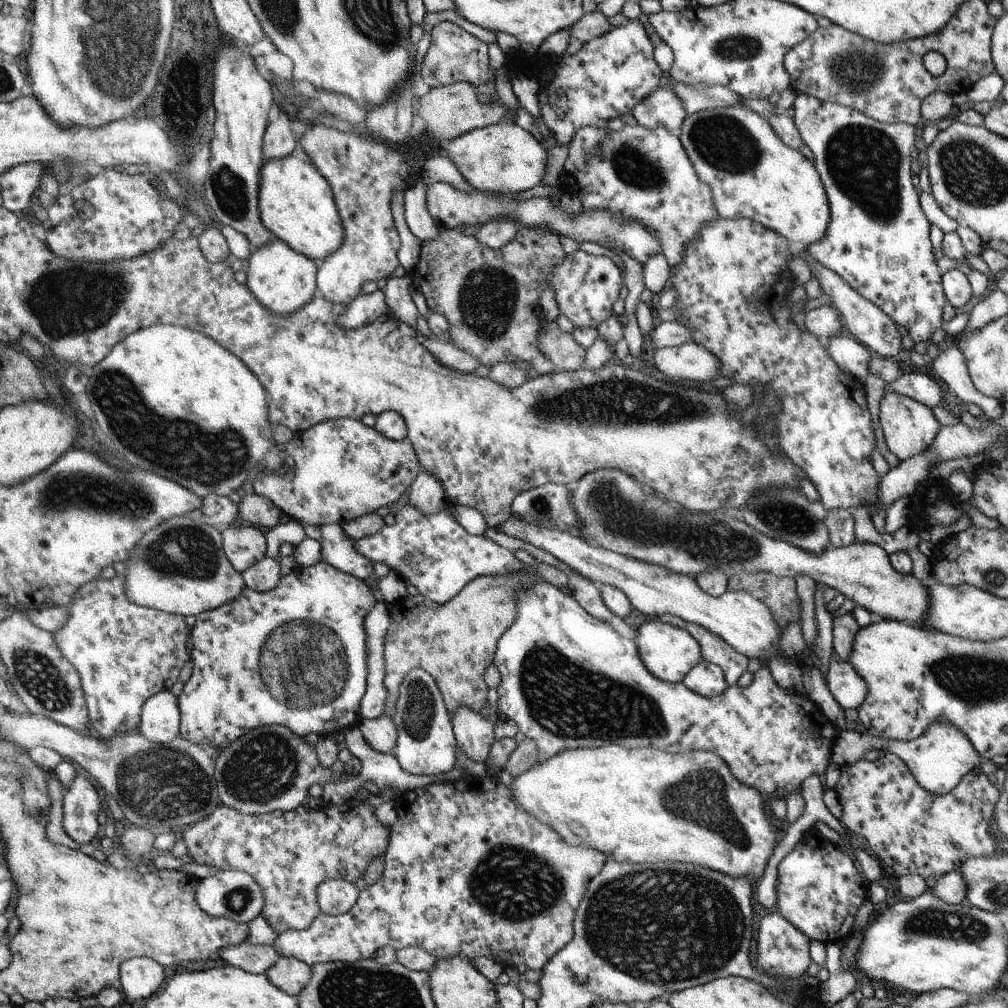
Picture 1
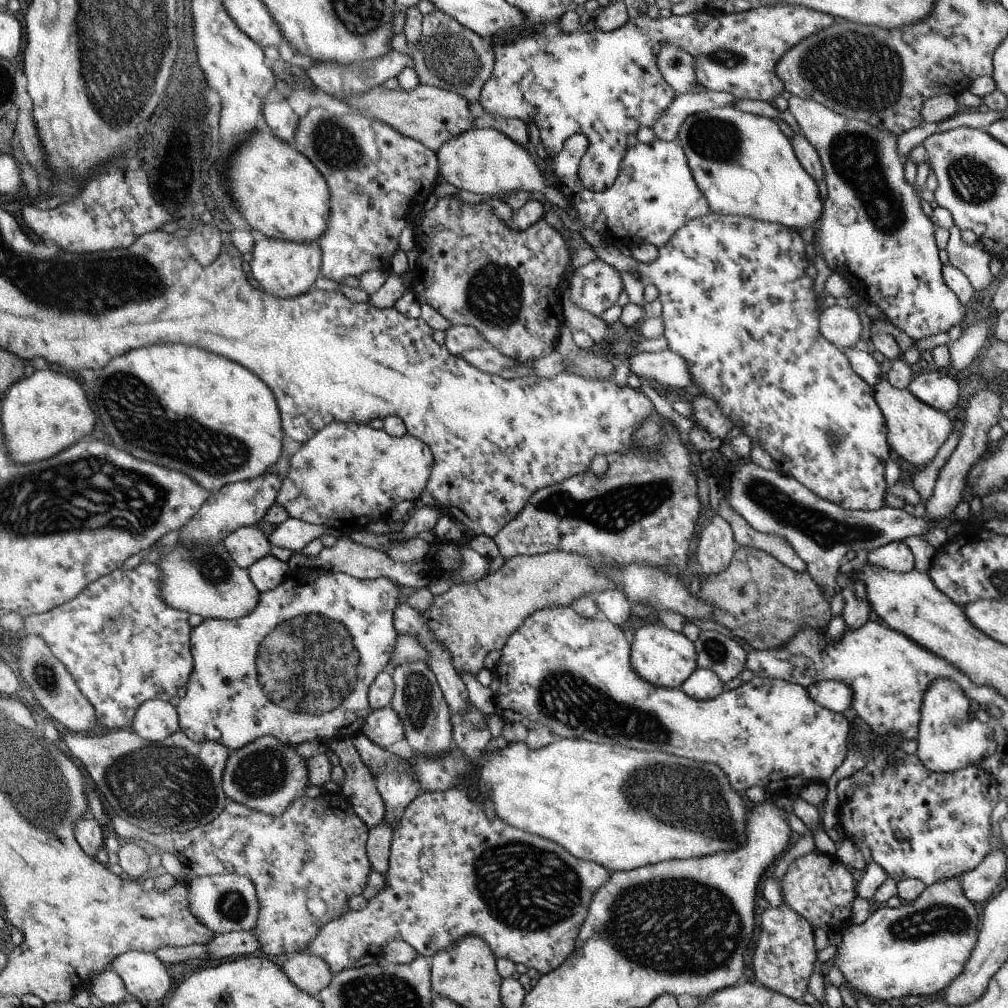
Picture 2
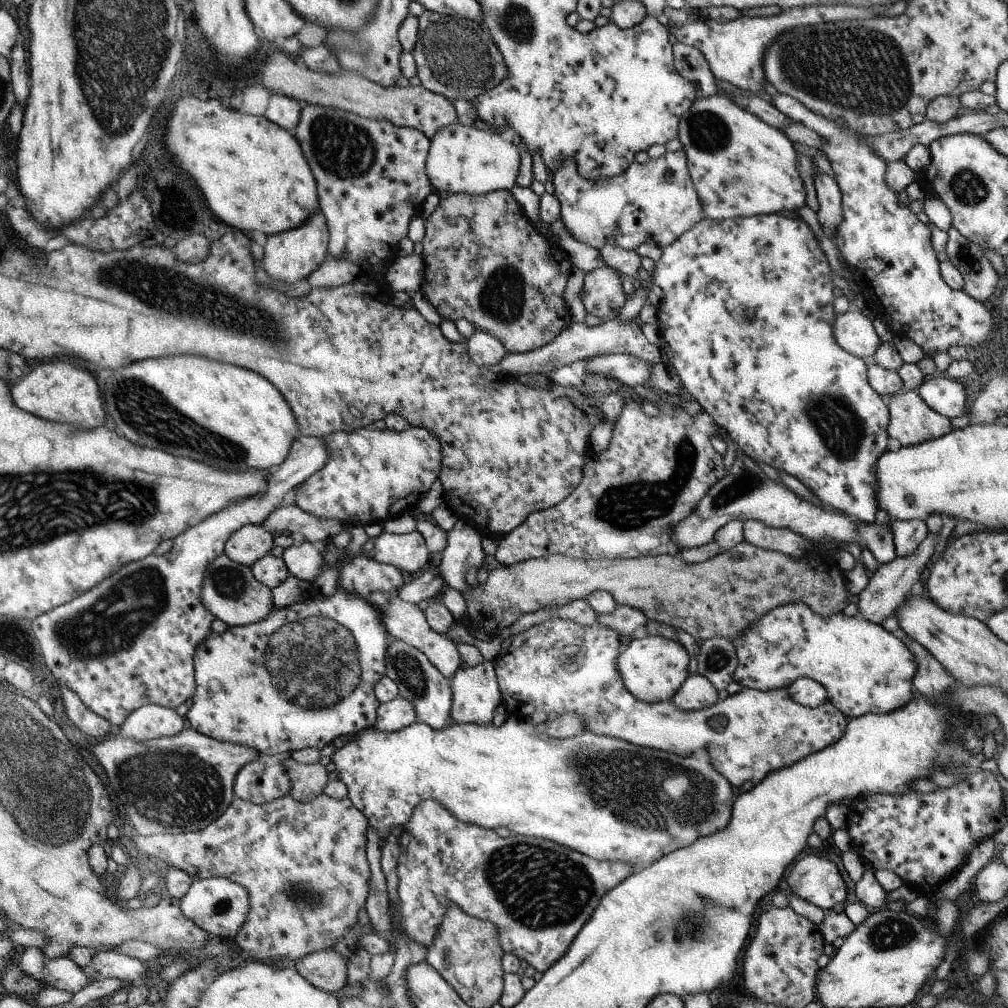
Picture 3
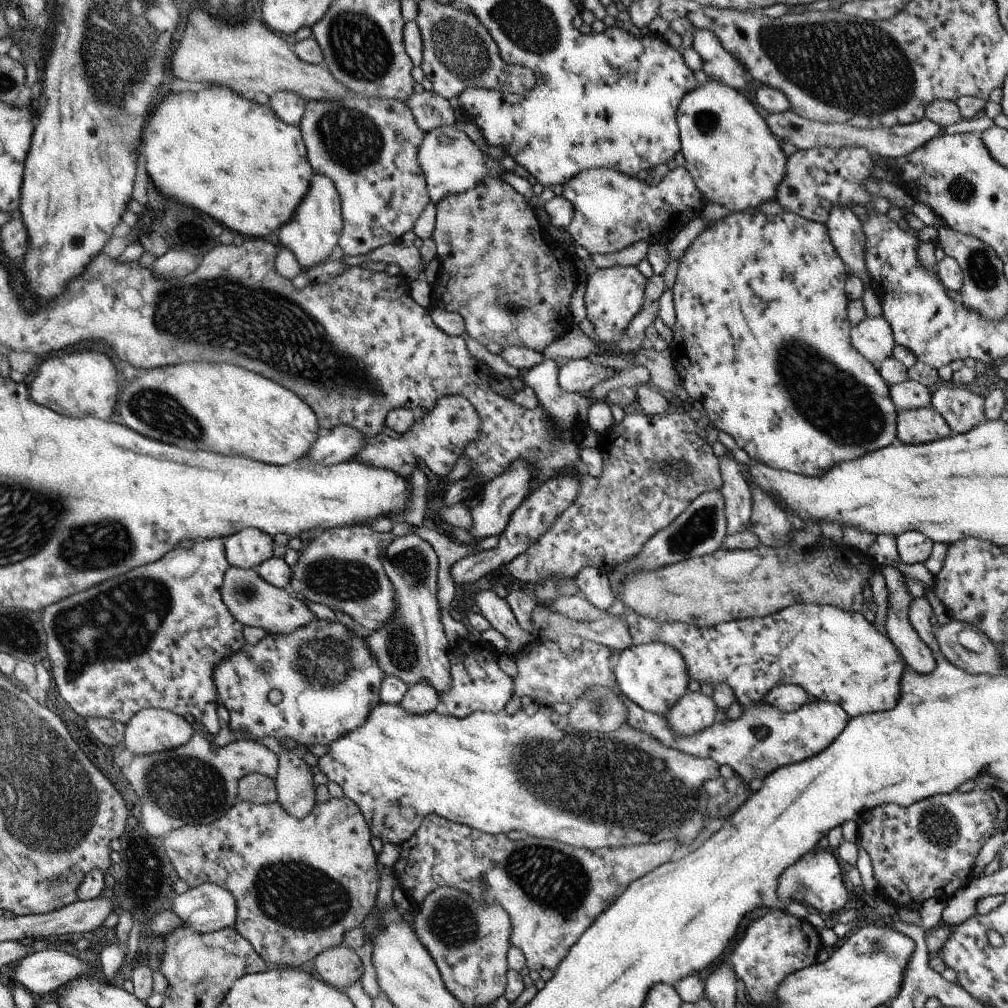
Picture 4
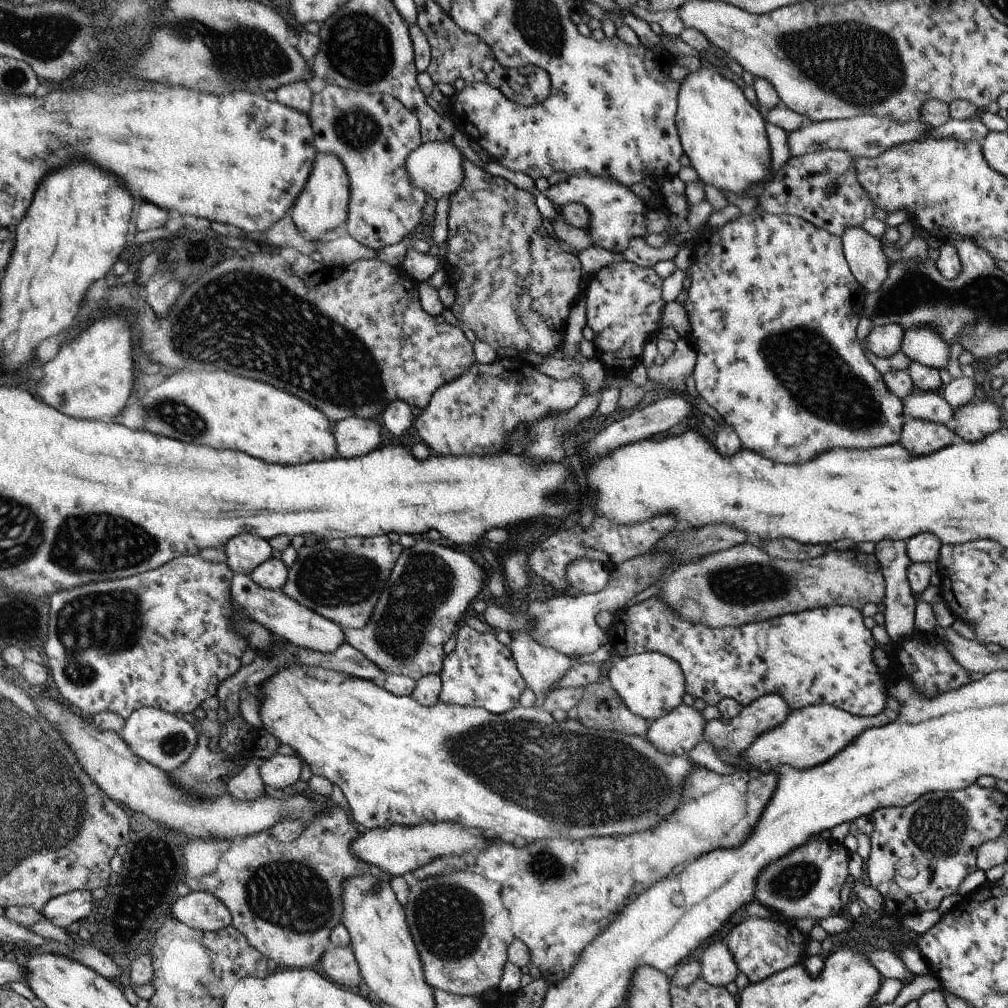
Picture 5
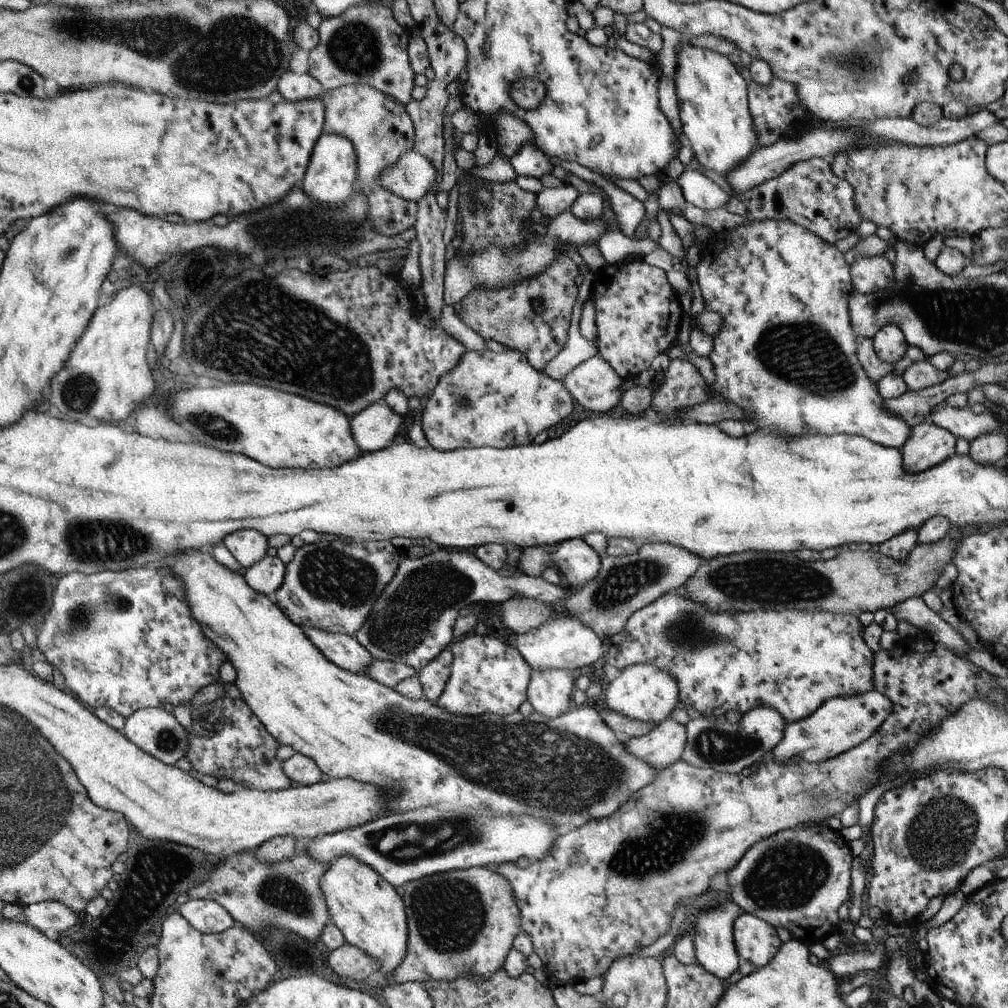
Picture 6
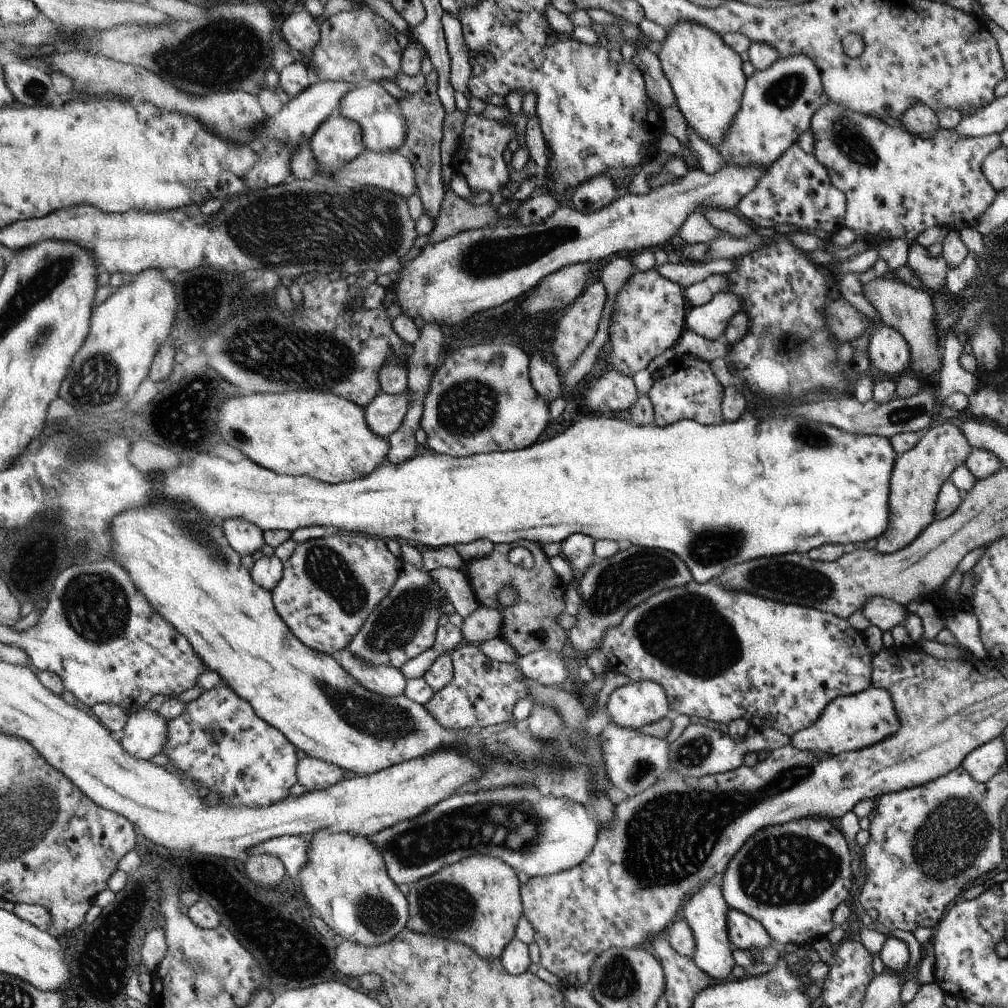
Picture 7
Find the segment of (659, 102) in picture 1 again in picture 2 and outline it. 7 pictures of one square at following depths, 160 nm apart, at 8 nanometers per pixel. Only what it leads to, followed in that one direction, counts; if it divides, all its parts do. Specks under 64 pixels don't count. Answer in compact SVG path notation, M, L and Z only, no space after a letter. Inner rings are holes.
M703 88L677 93L674 103L666 108L662 118L658 118L651 128L658 139L678 141L679 128L688 116L719 107L734 107L736 100L732 94L706 91Z

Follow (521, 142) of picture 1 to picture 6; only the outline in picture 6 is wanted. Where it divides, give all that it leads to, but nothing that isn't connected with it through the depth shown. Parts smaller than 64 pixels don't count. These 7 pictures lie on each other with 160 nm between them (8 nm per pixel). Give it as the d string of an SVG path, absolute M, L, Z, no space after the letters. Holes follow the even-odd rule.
M412 150L405 152L388 170L382 171L382 188L401 199L417 203L433 187L435 170L428 159Z

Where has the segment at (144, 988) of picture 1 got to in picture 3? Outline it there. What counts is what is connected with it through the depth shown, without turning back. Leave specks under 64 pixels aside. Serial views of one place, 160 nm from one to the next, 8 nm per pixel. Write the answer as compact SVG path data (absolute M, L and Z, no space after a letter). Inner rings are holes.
M110 950L93 953L90 964L80 968L90 982L118 979L126 983L131 980L134 984L144 983L150 989L143 963L120 951Z

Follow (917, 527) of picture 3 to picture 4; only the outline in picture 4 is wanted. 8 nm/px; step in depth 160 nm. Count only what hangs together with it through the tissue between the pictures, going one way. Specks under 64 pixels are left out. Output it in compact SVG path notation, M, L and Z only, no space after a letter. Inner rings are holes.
M906 531L895 538L902 564L913 565L926 562L932 554L933 540L918 531Z

